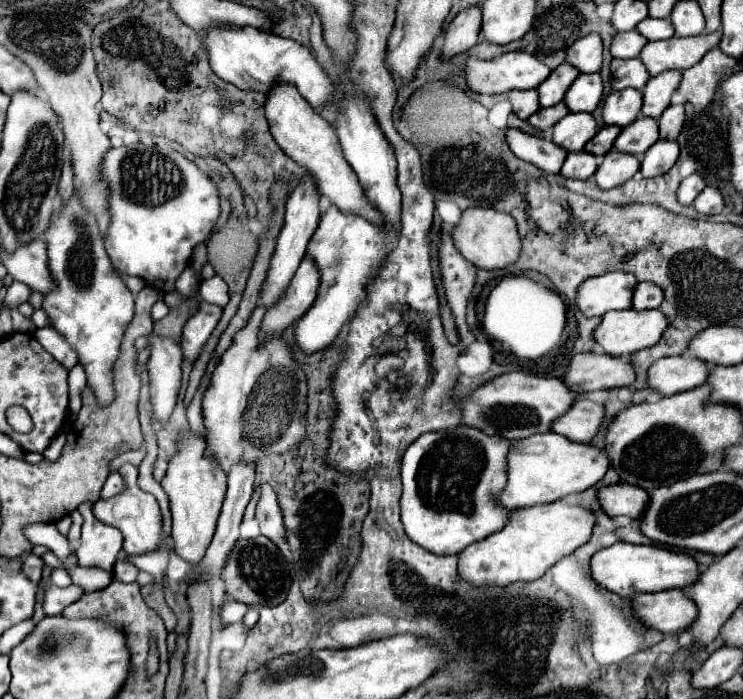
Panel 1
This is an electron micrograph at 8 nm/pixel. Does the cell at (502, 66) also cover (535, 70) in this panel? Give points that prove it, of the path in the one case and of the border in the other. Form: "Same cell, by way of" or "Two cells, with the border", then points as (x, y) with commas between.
Same cell, by way of (519, 65)

